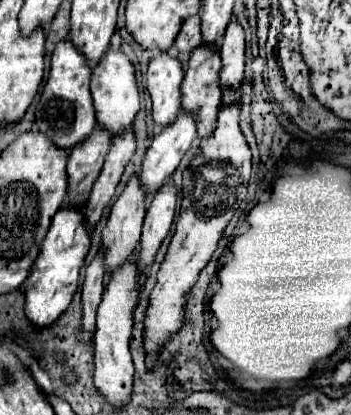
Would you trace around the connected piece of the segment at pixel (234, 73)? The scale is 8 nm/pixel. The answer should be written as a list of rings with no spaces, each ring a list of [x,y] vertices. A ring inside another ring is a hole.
[[[230,22],[226,28],[224,40],[220,44],[220,58],[222,58],[222,70],[220,70],[220,86],[238,90],[244,82],[244,30],[238,22]]]

